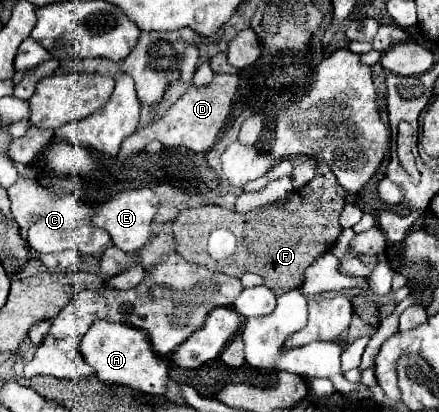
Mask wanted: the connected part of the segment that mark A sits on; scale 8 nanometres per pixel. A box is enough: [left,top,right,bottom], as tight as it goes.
[82,320,168,394]

